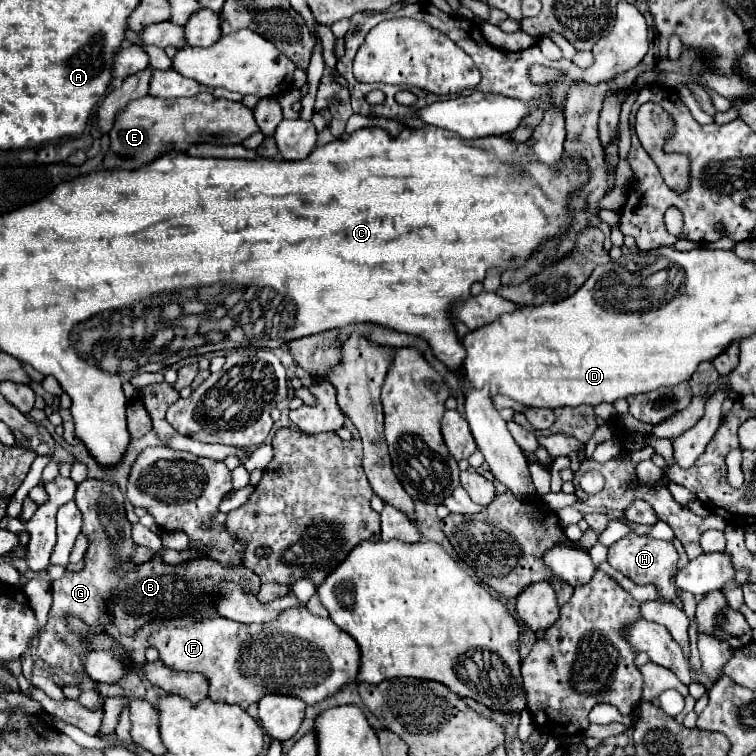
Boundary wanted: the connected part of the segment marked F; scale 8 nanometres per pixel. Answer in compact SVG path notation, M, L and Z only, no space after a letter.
M306 605L290 607L288 611L282 611L276 621L262 625L244 625L224 617L206 617L188 627L160 625L152 629L148 643L158 651L160 661L170 669L202 673L208 679L208 699L236 703L242 709L258 703L268 693L292 695L308 705L314 705L340 691L346 683L354 681L360 667L358 643L346 631L340 631L340 627L336 627L330 619L312 615Z

